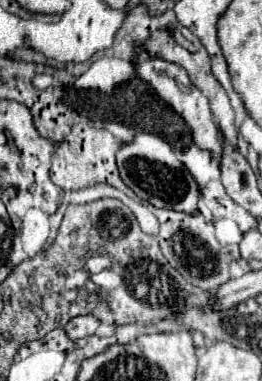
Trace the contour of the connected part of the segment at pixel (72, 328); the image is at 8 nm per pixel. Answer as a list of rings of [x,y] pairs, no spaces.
[[[90,314],[88,316],[76,316],[64,326],[64,332],[70,336],[70,340],[76,342],[76,340],[92,336],[98,330],[98,326],[100,326],[100,322]]]

